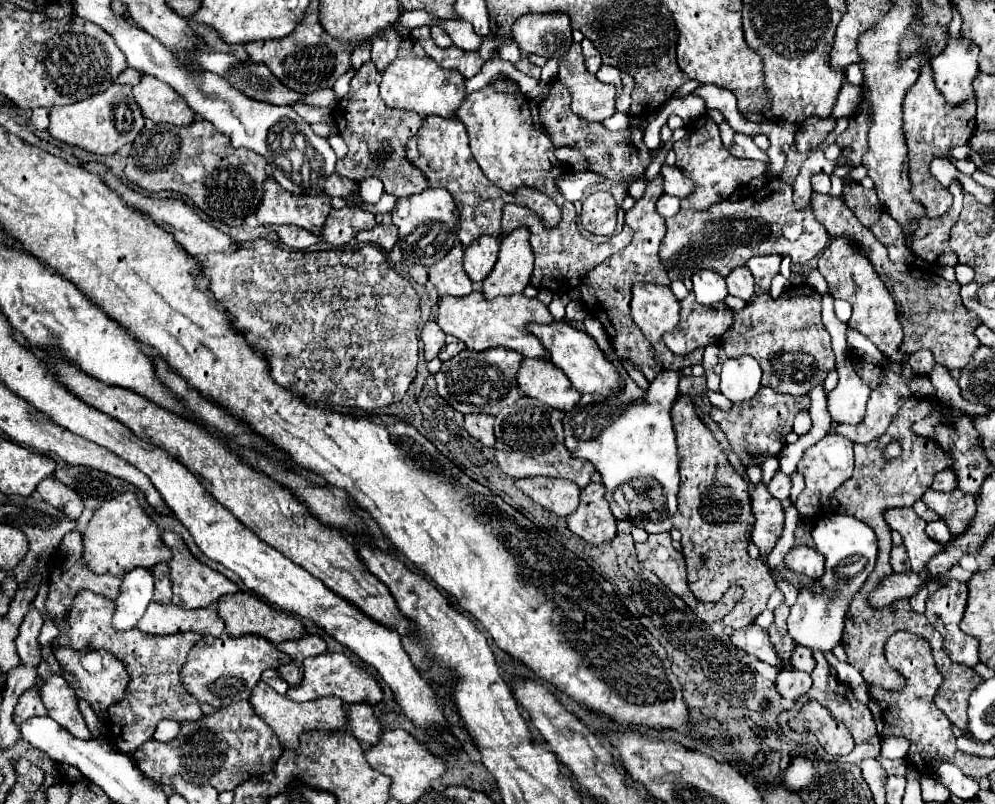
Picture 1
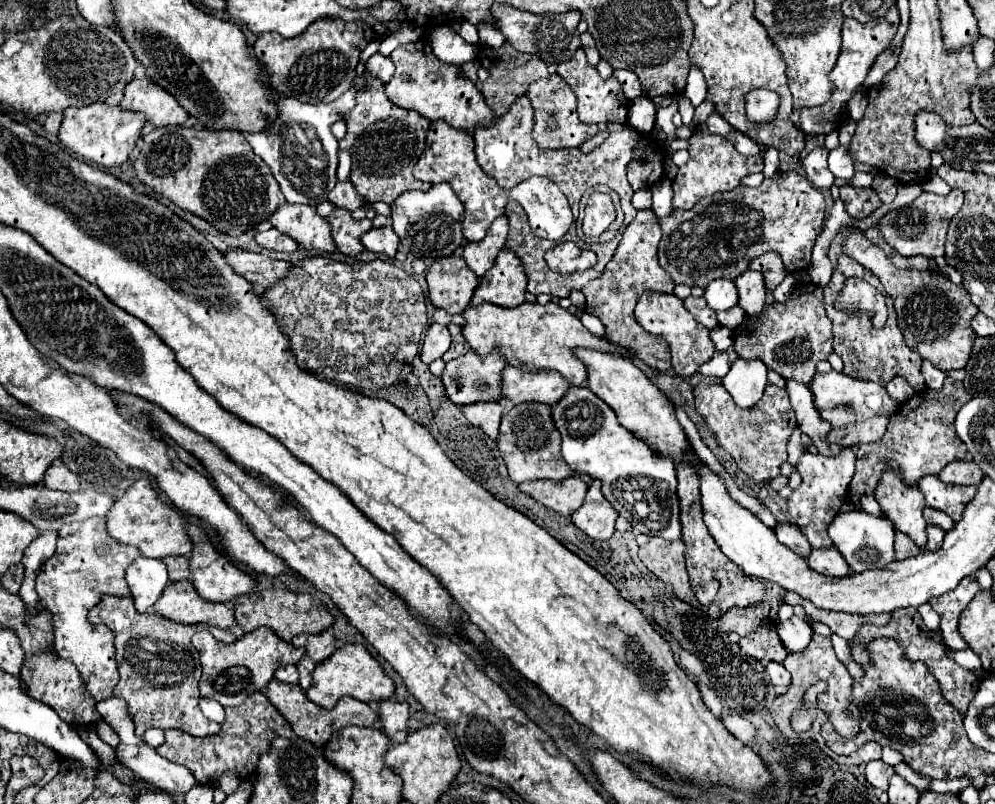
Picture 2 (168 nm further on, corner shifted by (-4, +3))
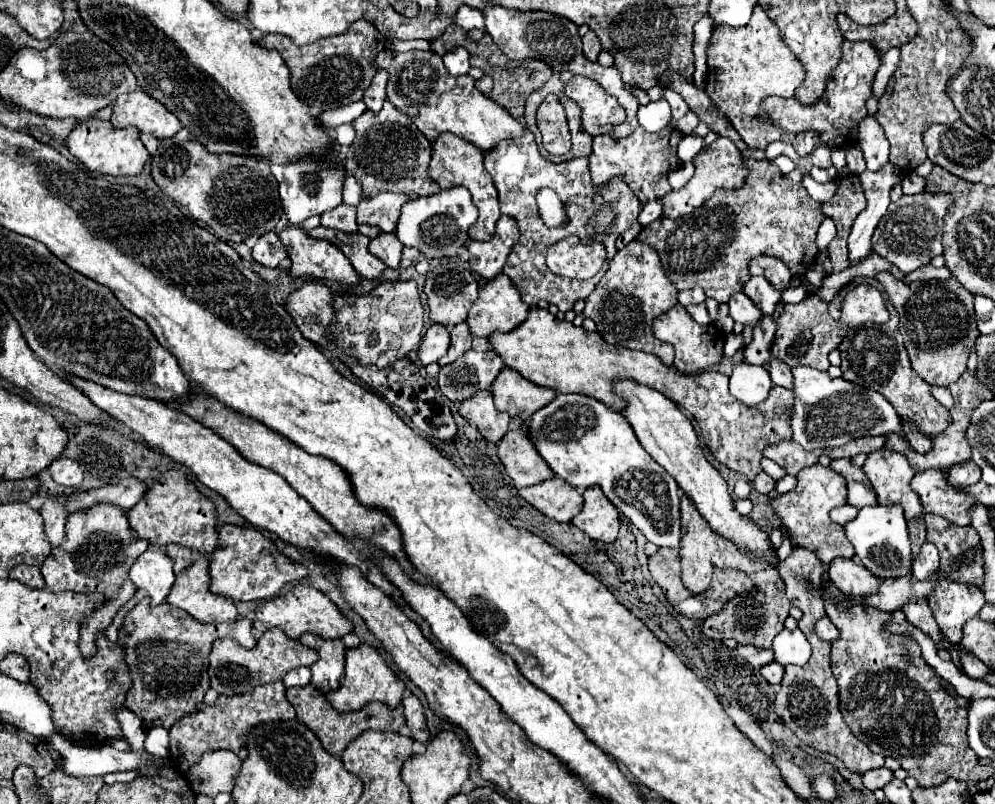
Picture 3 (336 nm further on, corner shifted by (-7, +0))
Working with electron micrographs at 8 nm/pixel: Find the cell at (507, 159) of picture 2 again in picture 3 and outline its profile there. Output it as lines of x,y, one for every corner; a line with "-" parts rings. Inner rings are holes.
526,131
524,137
500,141
492,151
488,151
484,155
484,167
492,175
494,185
498,189
498,201
500,201
502,213
512,215
518,221
518,227
520,227
520,239
518,239
516,247
512,249
510,257
508,257
508,263
504,265
504,275
512,279
512,283
516,285
516,289
522,295
522,301
528,307
536,307
538,301
544,299
544,301
556,305
562,313
570,311
572,305
578,299
586,299
594,291
596,283
605,275
609,262
617,252
616,239
620,233
630,229
632,223
636,221
636,215
640,213
640,209
638,209
640,201
630,191
630,187
626,187
626,183
622,183
620,179
612,179
612,183
608,183
606,187
596,189
596,193
600,193
603,200
609,201
617,214
613,222
616,225
612,225
606,233
608,235
605,235
601,240
607,250
606,261
601,271
592,279
586,279
586,281
566,279
566,277
554,275
546,267
546,249
552,243
562,239
562,227
560,229
546,229
542,225
542,217
540,217
538,205
536,205
536,193
542,187
554,189
556,195
560,197
560,201
564,203
566,219
578,219
580,211
594,211
594,187
592,187
590,175
588,175
588,159
580,157
580,159
570,159
570,161
564,161
564,163
552,163
552,161
544,159
538,153
538,145
534,141
534,135
530,131
-
618,223
622,223
622,231
620,231

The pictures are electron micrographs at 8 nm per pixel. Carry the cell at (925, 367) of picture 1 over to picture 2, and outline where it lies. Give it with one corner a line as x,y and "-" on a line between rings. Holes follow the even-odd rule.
923,360
923,364
921,364
921,374
923,374
923,378
925,378
927,388
931,388
931,390
941,390
941,388
943,388
945,374
943,374
939,368
935,368
929,360

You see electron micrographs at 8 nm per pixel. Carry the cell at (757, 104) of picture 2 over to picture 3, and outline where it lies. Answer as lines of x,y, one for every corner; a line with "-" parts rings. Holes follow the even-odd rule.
842,43
842,59
832,69
826,81
826,89
820,101
802,105
796,97
784,99
784,97
768,97
762,103
762,109
770,115
772,123
776,127
784,127
788,131
806,131
814,129
820,133
820,139
828,147
850,147
858,143
858,123
866,117
866,101
872,95
872,81
880,67
880,57
876,57
876,51
868,47
868,43

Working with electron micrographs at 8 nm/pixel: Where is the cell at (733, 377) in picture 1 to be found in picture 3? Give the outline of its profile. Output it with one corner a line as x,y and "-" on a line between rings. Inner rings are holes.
740,363
734,367
730,375
730,393
746,405
762,403
768,397
770,389
772,389
770,375
760,365

